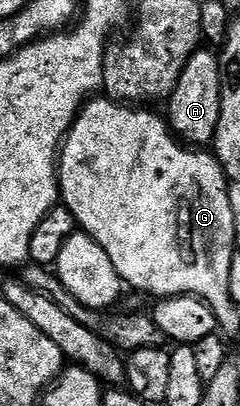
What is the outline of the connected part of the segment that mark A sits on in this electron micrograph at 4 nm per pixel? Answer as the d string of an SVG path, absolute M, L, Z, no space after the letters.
M201 47L196 50L194 55L190 55L190 63L186 63L186 71L182 71L182 79L178 79L178 87L174 87L174 91L172 92L171 97L167 98L166 106L168 105L168 113L166 112L166 120L168 123L168 128L172 130L173 133L176 134L177 138L183 144L189 147L208 147L215 142L216 132L218 131L218 115L222 115L222 91L220 88L222 87L222 75L220 74L220 59L219 56L215 52L212 53L207 47Z

